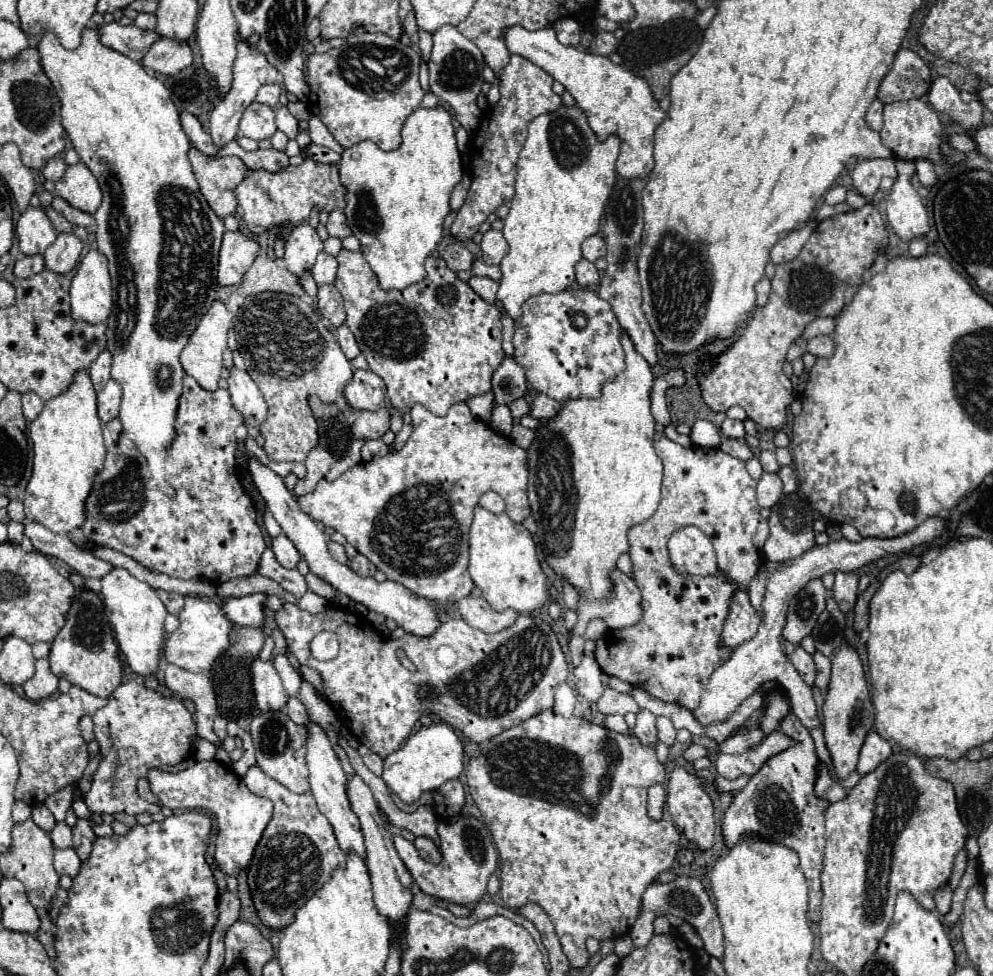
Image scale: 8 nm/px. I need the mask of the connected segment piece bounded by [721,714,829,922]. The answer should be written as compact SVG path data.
M787 714L781 722L781 732L793 736L797 740L795 746L787 748L785 752L769 758L765 766L751 776L749 784L733 796L731 806L723 816L723 840L729 848L733 848L743 834L751 834L759 840L775 842L787 846L799 854L801 868L805 872L809 884L809 920L819 922L819 904L815 904L815 868L819 870L819 828L823 828L823 812L827 810L829 802L815 796L815 780L819 758L813 746L813 738L807 728L803 728L801 720L793 714Z

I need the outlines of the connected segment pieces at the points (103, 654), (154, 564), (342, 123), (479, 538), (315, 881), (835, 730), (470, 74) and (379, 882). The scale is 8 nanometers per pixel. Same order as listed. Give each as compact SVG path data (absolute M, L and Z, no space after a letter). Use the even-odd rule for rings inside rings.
M79 588L79 594L71 598L67 622L53 640L49 664L57 678L65 678L71 684L101 698L109 698L109 694L121 684L119 648L111 634L111 626L105 622L105 608L97 592Z
M183 378L183 394L179 400L175 430L177 436L169 446L165 480L177 490L177 494L165 496L161 490L145 492L141 478L141 464L135 460L137 450L133 442L123 434L121 422L115 418L105 424L103 438L107 446L107 458L103 470L97 474L93 490L85 502L87 520L81 526L85 536L105 548L119 550L153 572L161 572L175 578L205 578L213 584L223 584L237 576L251 576L257 572L259 558L265 550L265 540L261 526L257 524L257 512L250 498L245 494L237 472L235 472L235 452L237 438L235 428L243 424L243 416L231 404L227 390L207 392L195 378Z
M377 32L377 34L361 34L361 36L349 36L343 46L331 48L323 54L311 54L307 60L309 70L309 88L311 88L311 100L315 114L321 118L321 122L329 128L333 138L343 146L351 148L357 142L373 140L381 150L395 150L401 144L401 128L407 116L421 106L421 100L425 96L423 88L419 86L419 64L421 56L413 46L405 46L399 40L393 40L391 36Z
M481 506L475 508L475 518L469 528L469 556L473 582L497 612L513 608L521 614L529 614L547 602L547 578L539 566L535 542L529 530L513 522L507 514L493 514Z
M259 766L249 768L243 782L253 794L269 798L275 806L273 818L249 864L247 882L259 920L273 930L283 930L295 920L295 912L331 878L331 872L343 868L345 854L335 840L331 824L317 810L311 794L293 794L277 780L269 778Z
M845 644L841 646L839 654L833 658L831 680L829 680L827 698L823 704L823 734L825 734L825 744L831 754L837 778L845 778L855 770L859 750L865 742L867 732L873 728L873 720L875 720L875 708L871 704L871 692L865 680L863 664L857 652Z
M443 26L433 34L433 52L429 60L429 84L431 92L451 108L455 118L461 126L465 126L467 132L473 132L479 124L481 110L477 106L477 98L481 94L483 86L483 68L485 60L481 50L467 40L455 26Z
M351 776L349 778L347 794L349 794L349 802L351 802L353 812L361 820L361 830L363 830L365 846L367 846L367 858L365 858L365 862L367 862L371 884L373 884L375 906L377 906L379 914L383 914L393 928L401 928L399 920L403 920L409 914L409 910L411 910L413 878L411 878L407 866L403 864L403 860L399 858L399 854L395 852L395 846L393 846L395 830L389 830L389 824L385 822L383 814L379 814L379 806L375 804L375 798L373 798L371 790L367 788L367 784L359 776Z

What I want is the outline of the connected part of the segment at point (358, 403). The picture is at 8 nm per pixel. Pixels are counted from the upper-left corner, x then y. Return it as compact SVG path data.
M355 370L345 400L353 410L379 410L385 406L385 384L371 370Z

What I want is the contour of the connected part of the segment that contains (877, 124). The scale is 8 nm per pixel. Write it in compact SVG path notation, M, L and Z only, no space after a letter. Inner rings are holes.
M875 100L875 102L869 106L865 120L867 120L867 126L869 126L871 130L877 130L877 132L881 130L881 126L883 126L883 104L881 104L879 100Z

